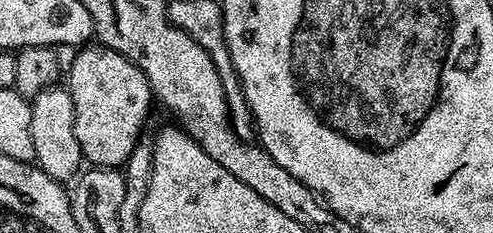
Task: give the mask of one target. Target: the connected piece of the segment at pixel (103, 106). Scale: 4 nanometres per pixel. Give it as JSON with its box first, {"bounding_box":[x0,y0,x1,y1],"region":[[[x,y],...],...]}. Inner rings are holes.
{"bounding_box":[65,44,153,167],"region":[[[88,44],[76,53],[71,69],[66,71],[65,88],[73,100],[77,144],[81,144],[84,159],[91,166],[122,167],[140,142],[142,134],[139,133],[153,107],[145,72],[121,56],[121,52],[113,52],[108,46]]]}

